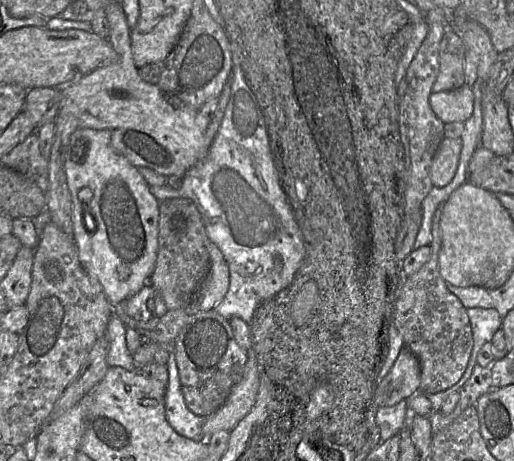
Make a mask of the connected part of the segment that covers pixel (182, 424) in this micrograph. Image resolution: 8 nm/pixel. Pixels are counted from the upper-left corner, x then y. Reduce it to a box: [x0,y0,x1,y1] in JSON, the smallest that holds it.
[165,344,206,442]

